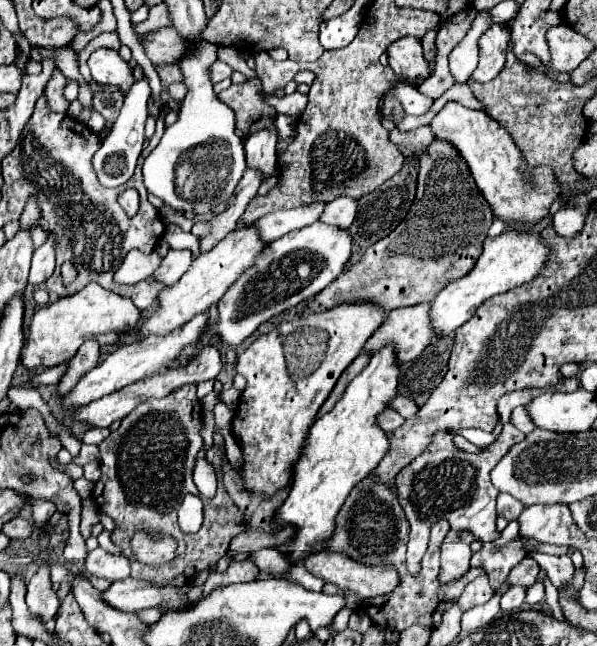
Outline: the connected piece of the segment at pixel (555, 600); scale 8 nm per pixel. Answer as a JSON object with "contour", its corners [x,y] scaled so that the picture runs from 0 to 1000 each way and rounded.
{"contour":[[[918,892],[911,895],[913,909],[913,929],[920,937],[926,955],[938,961],[948,961],[951,966],[958,967],[943,952],[943,946],[936,937],[936,920],[933,910],[926,907]]]}

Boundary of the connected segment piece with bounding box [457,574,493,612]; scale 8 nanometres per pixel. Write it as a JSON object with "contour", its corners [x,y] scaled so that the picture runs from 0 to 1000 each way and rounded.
{"contour":[[[809,889],[809,892],[799,892],[796,898],[789,898],[789,901],[776,910],[776,916],[772,916],[765,935],[776,941],[776,947],[782,947],[782,944],[792,941],[792,938],[812,935],[822,923],[826,923],[826,910],[819,907],[819,895]]]}

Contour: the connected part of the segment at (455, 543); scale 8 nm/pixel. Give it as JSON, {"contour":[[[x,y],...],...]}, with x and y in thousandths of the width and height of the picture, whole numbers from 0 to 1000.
{"contour":[[[752,824],[742,845],[739,845],[739,882],[735,882],[735,901],[752,904],[755,898],[765,898],[786,885],[786,867],[789,867],[789,848],[776,839],[769,839],[769,824]]]}

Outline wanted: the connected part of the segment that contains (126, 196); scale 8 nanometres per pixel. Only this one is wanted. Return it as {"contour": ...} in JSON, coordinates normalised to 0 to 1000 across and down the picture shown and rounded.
{"contour":[[[216,291],[198,305],[198,313],[211,327],[214,334],[226,334],[233,324],[233,310],[228,307],[228,294]]]}

